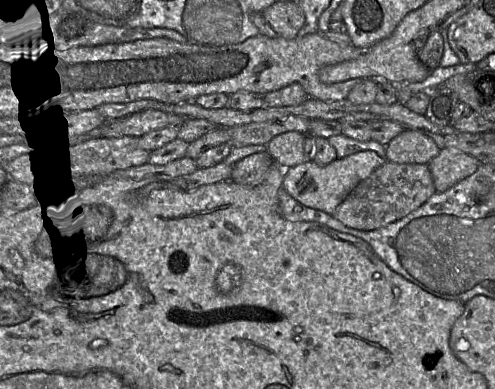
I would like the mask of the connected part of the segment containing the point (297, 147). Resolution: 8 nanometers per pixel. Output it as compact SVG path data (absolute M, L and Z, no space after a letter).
M298 131L284 132L269 141L267 151L286 170L306 161L304 141L305 135Z

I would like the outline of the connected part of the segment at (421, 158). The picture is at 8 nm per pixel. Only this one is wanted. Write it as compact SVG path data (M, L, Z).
M405 129L386 145L387 161L399 164L427 164L438 155L440 148L429 136Z

